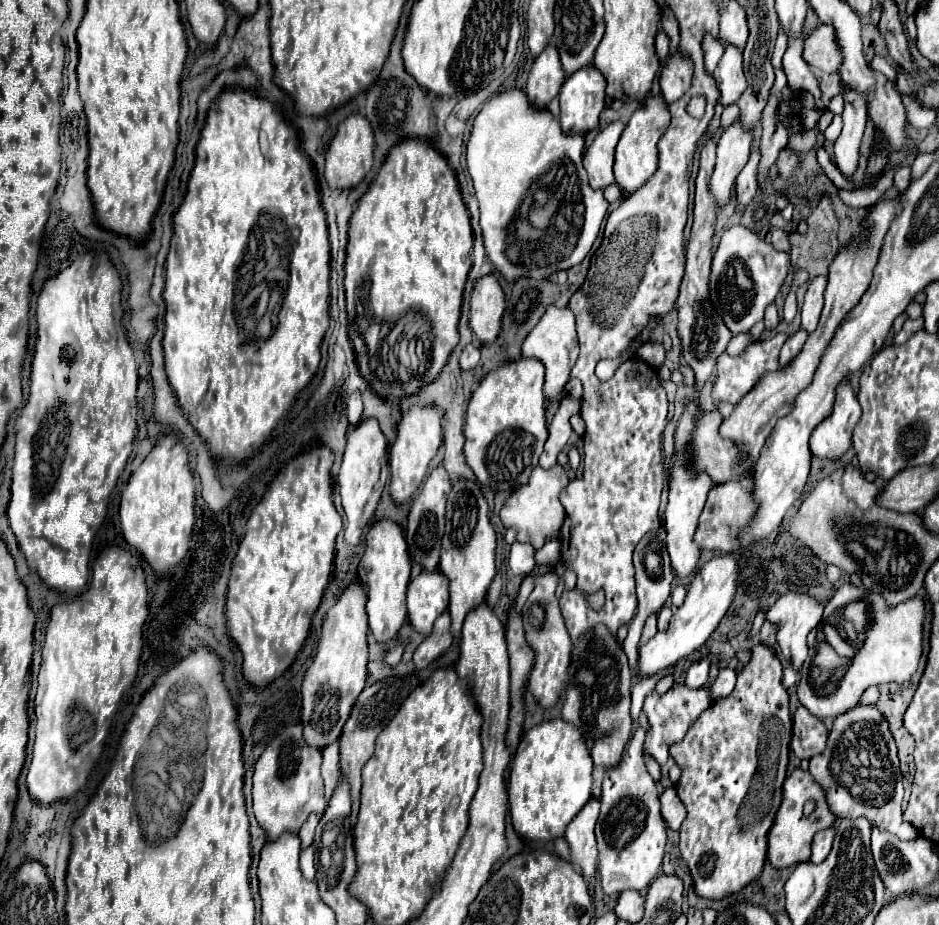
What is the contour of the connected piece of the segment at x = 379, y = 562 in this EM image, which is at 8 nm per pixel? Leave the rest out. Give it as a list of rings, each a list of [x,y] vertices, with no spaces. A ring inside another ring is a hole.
[[[389,520],[375,522],[367,532],[367,548],[359,562],[359,582],[367,588],[369,628],[377,638],[377,642],[395,640],[407,618],[405,594],[407,594],[409,576],[411,576],[411,558],[403,530],[399,528],[399,524]]]

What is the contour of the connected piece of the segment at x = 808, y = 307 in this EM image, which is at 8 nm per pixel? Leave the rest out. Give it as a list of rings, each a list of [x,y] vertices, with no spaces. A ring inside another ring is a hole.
[[[817,276],[809,282],[807,294],[805,294],[805,302],[801,308],[801,328],[807,332],[813,332],[817,328],[821,310],[823,310],[823,292],[827,286],[827,278],[825,276]]]

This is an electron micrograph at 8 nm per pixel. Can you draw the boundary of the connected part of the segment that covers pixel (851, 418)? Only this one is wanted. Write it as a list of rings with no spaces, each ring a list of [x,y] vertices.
[[[845,380],[837,388],[835,408],[831,416],[821,422],[811,434],[811,452],[817,458],[839,460],[851,448],[853,428],[861,418],[861,404],[857,404],[857,396],[851,384]]]

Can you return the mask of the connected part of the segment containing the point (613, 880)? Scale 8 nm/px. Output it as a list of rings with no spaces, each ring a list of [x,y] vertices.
[[[659,672],[651,678],[635,682],[631,687],[630,715],[637,723],[637,730],[621,758],[621,762],[609,768],[603,776],[601,786],[601,814],[597,820],[597,846],[599,846],[599,876],[601,888],[605,894],[619,894],[623,890],[645,890],[659,874],[665,844],[667,844],[667,824],[659,812],[659,792],[657,784],[649,776],[647,768],[641,766],[641,748],[645,732],[639,725],[639,715],[649,690],[653,690],[659,678],[665,672]]]

